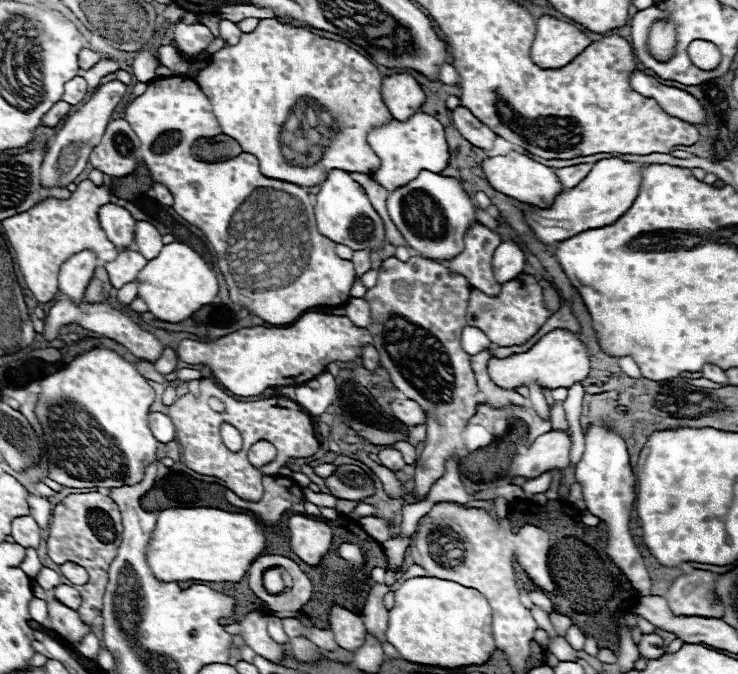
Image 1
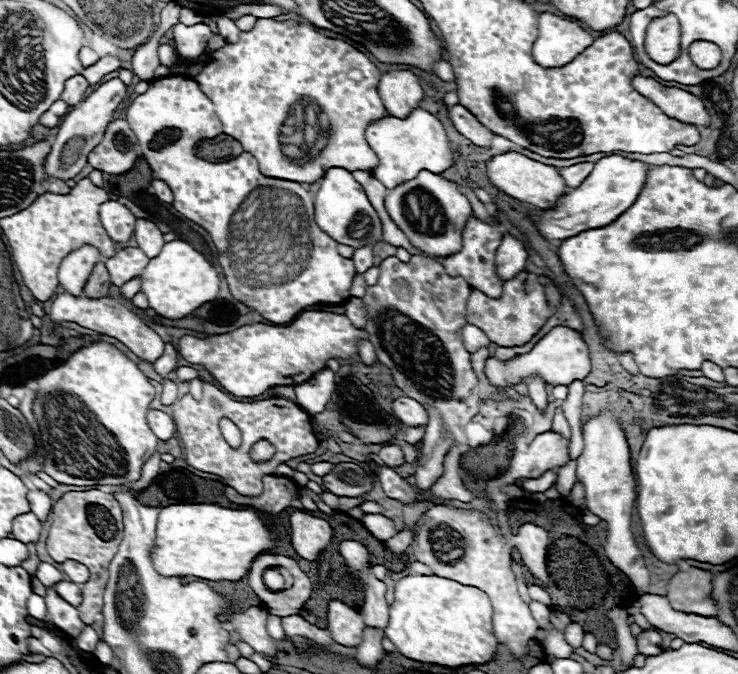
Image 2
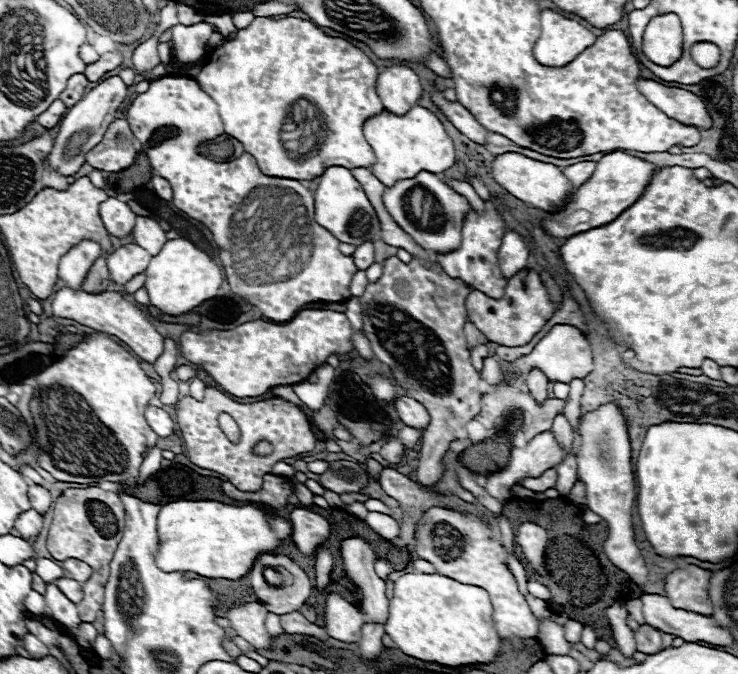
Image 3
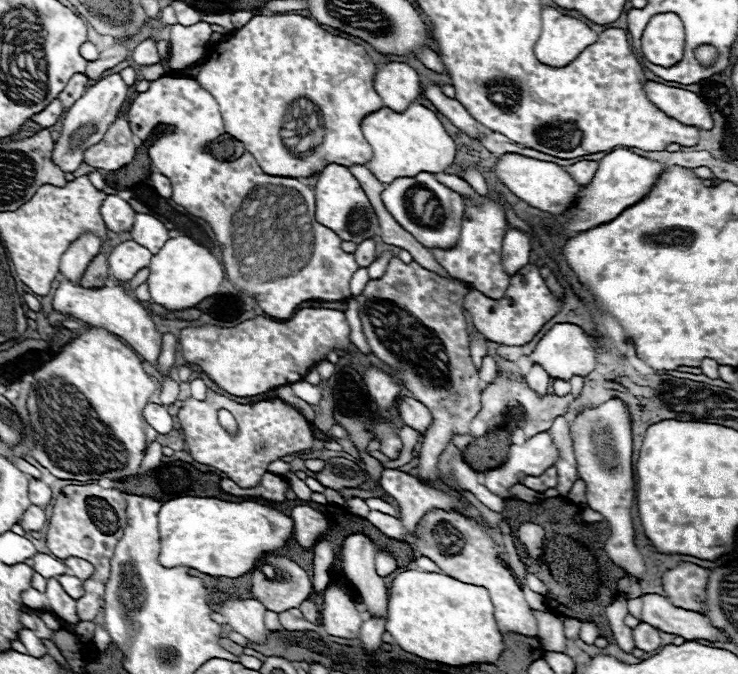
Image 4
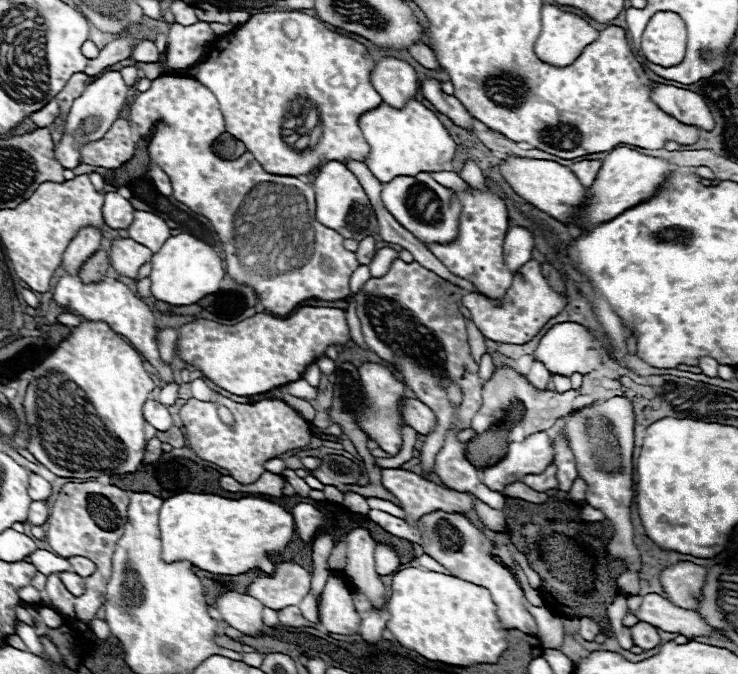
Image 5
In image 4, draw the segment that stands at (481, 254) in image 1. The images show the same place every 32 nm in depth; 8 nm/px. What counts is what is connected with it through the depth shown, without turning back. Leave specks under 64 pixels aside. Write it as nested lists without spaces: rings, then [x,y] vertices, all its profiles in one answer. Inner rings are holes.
[[[462,196],[462,200],[466,204],[466,210],[462,216],[458,244],[452,248],[432,248],[430,252],[448,270],[450,276],[470,282],[484,296],[498,300],[504,296],[504,292],[510,284],[510,274],[506,274],[506,270],[502,268],[502,256],[500,256],[502,240],[508,230],[504,206],[492,196],[478,196],[480,204],[474,204],[468,196]]]

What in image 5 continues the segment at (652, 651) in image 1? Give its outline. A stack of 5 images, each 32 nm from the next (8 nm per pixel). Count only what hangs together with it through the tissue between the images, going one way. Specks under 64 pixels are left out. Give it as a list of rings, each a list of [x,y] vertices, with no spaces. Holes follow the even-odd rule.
[[[638,622],[634,624],[632,628],[632,638],[634,638],[634,644],[644,648],[644,650],[650,650],[650,648],[656,648],[660,644],[660,636],[658,636],[658,628],[654,628],[652,624],[646,624],[646,622]]]

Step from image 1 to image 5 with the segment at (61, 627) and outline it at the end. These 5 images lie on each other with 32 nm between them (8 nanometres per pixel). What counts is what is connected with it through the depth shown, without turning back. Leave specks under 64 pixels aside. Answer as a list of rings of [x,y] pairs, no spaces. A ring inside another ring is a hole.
[[[58,572],[50,574],[46,578],[46,596],[48,596],[48,602],[50,606],[54,606],[62,616],[66,618],[76,618],[74,614],[74,604],[72,604],[72,594],[66,590],[66,586],[62,584]]]

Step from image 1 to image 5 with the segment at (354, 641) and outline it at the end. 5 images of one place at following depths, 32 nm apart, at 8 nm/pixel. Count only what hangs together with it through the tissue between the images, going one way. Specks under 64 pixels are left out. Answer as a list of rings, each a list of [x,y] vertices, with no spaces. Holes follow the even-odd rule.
[[[330,570],[318,602],[320,622],[328,632],[354,634],[360,628],[360,614],[354,610],[346,578],[338,570]]]

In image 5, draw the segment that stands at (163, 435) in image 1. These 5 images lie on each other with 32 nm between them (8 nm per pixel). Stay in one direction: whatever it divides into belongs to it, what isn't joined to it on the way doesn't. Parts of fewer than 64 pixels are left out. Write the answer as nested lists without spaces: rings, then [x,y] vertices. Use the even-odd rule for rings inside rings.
[[[152,398],[146,400],[142,412],[144,412],[144,418],[146,418],[156,430],[168,430],[168,428],[172,426],[172,418],[170,418],[168,408],[166,408],[164,404],[152,400]]]

